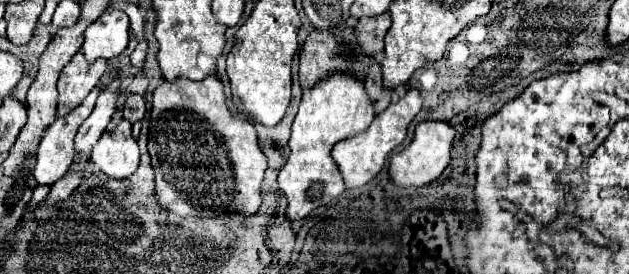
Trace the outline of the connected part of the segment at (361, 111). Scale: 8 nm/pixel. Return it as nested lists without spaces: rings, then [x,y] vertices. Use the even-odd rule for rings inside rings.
[[[333,73],[327,79],[321,79],[313,89],[303,91],[299,113],[291,127],[291,153],[277,175],[277,187],[289,201],[289,207],[285,211],[287,219],[305,219],[313,209],[331,203],[345,191],[343,177],[331,157],[331,149],[337,141],[363,133],[373,119],[375,111],[365,93],[363,81],[351,75]]]

